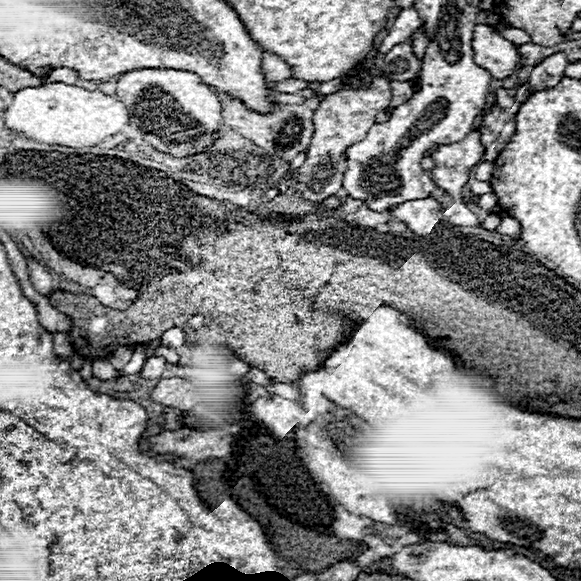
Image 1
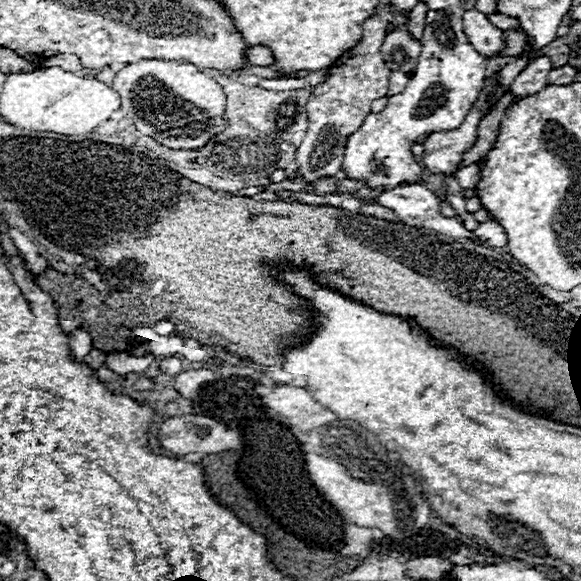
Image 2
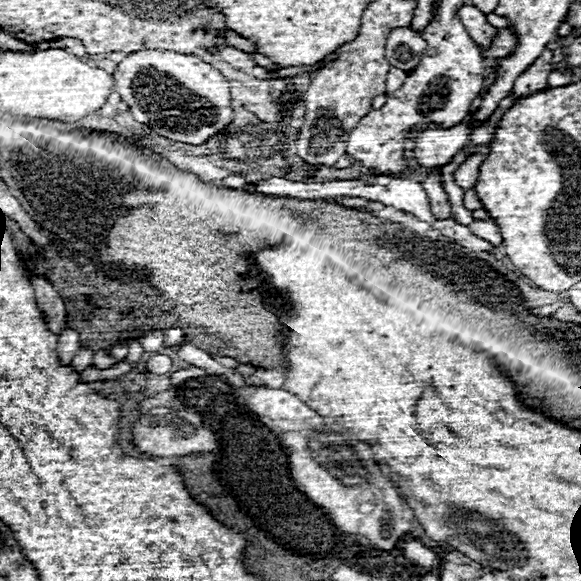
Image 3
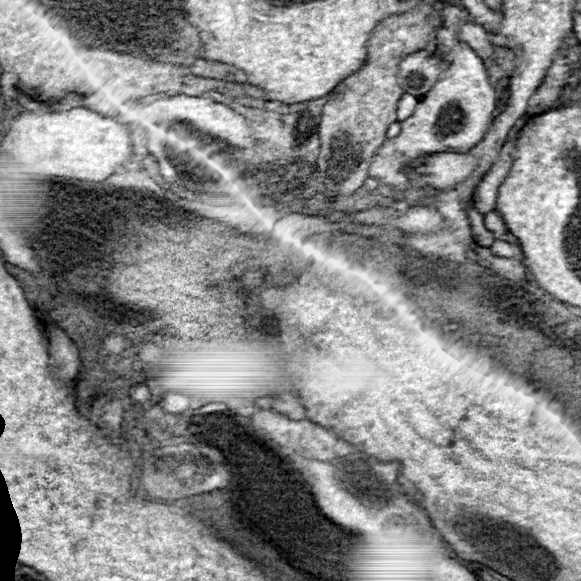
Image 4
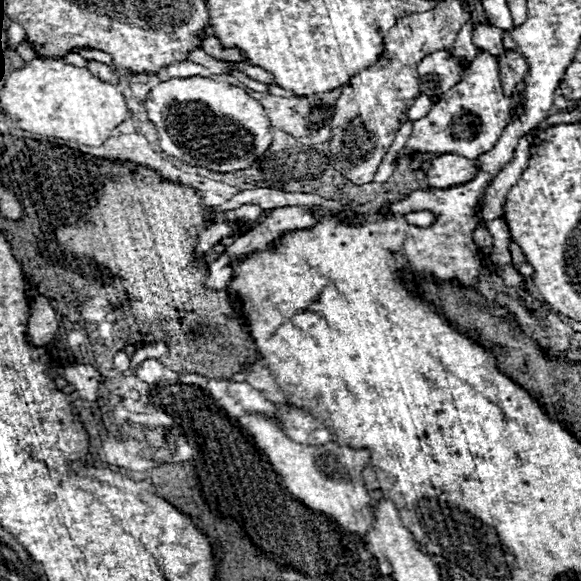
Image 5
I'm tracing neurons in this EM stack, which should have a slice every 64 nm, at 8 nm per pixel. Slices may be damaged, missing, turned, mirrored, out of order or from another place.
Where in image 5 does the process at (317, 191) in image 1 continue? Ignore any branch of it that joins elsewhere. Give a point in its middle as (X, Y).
(365, 122)

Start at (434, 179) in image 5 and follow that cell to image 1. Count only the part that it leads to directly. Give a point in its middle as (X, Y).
(452, 164)

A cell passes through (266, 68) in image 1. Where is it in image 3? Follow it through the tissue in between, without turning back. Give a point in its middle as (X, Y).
(235, 41)

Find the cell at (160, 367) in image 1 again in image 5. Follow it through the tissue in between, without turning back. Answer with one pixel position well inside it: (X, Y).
(150, 371)

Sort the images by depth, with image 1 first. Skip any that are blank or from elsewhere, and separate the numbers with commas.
1, 2, 3, 4, 5

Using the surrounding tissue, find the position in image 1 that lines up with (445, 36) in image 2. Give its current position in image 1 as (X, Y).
(450, 48)

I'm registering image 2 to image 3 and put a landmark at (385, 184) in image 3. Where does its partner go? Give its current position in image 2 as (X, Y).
(390, 188)

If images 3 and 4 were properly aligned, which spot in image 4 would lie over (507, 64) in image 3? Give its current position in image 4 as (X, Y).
(518, 83)

